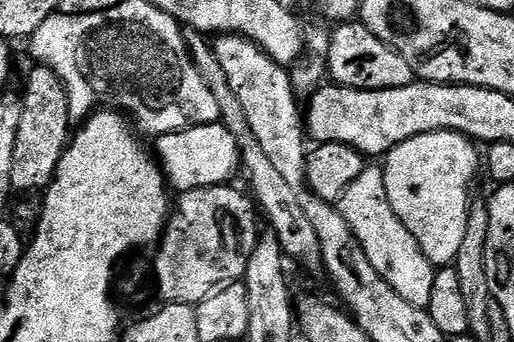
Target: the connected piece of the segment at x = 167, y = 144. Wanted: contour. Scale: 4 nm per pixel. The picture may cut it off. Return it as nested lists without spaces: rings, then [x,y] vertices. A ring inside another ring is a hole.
[[[212,122],[208,126],[191,126],[185,130],[179,130],[173,134],[162,134],[155,139],[156,150],[155,157],[158,159],[158,165],[164,171],[165,179],[173,191],[183,192],[186,190],[197,190],[207,186],[222,186],[233,181],[236,170],[241,169],[240,149],[230,136],[230,132],[220,122]]]

